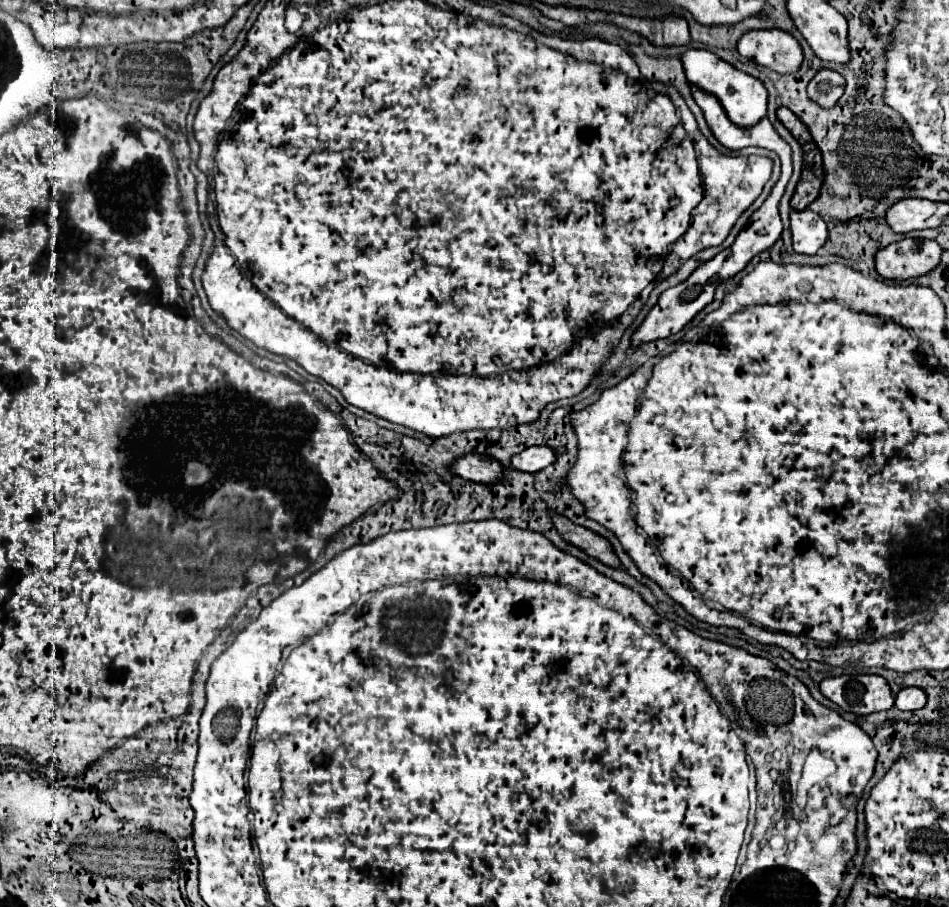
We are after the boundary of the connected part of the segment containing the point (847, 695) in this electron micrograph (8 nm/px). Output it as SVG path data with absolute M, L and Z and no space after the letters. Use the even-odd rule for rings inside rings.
M836 676L820 682L822 694L838 704L846 712L860 716L890 710L894 706L894 694L882 676Z

